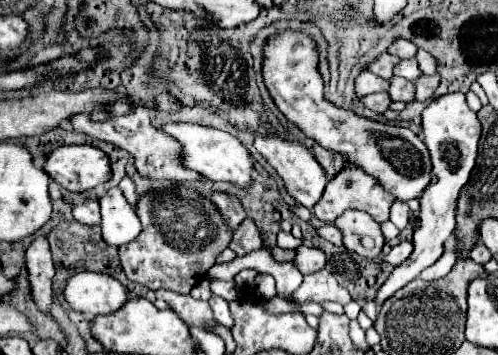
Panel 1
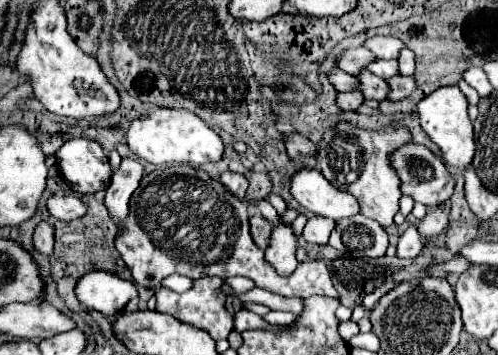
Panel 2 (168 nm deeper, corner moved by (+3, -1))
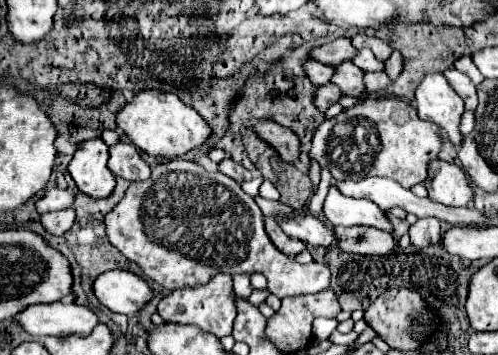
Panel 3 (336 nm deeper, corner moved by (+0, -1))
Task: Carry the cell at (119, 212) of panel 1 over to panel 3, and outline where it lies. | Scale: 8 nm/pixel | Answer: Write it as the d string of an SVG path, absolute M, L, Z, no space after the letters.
M116 143L114 147L110 147L108 169L114 173L114 177L122 177L130 183L144 181L150 177L150 165L130 143Z

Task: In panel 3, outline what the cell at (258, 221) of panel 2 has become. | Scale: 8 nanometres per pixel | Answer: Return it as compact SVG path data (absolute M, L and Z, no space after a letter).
M266 217L266 219L264 219L264 225L266 225L266 233L268 233L270 241L272 241L284 255L294 257L294 255L298 255L300 251L306 249L306 243L302 243L302 241L298 241L298 239L290 239L290 237L278 227L278 223L276 223L272 217Z

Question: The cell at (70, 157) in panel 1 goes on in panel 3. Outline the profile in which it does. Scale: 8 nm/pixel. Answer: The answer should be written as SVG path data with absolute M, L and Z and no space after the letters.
M102 139L78 143L68 171L82 193L94 199L104 199L114 191L116 179L108 169L108 145Z

